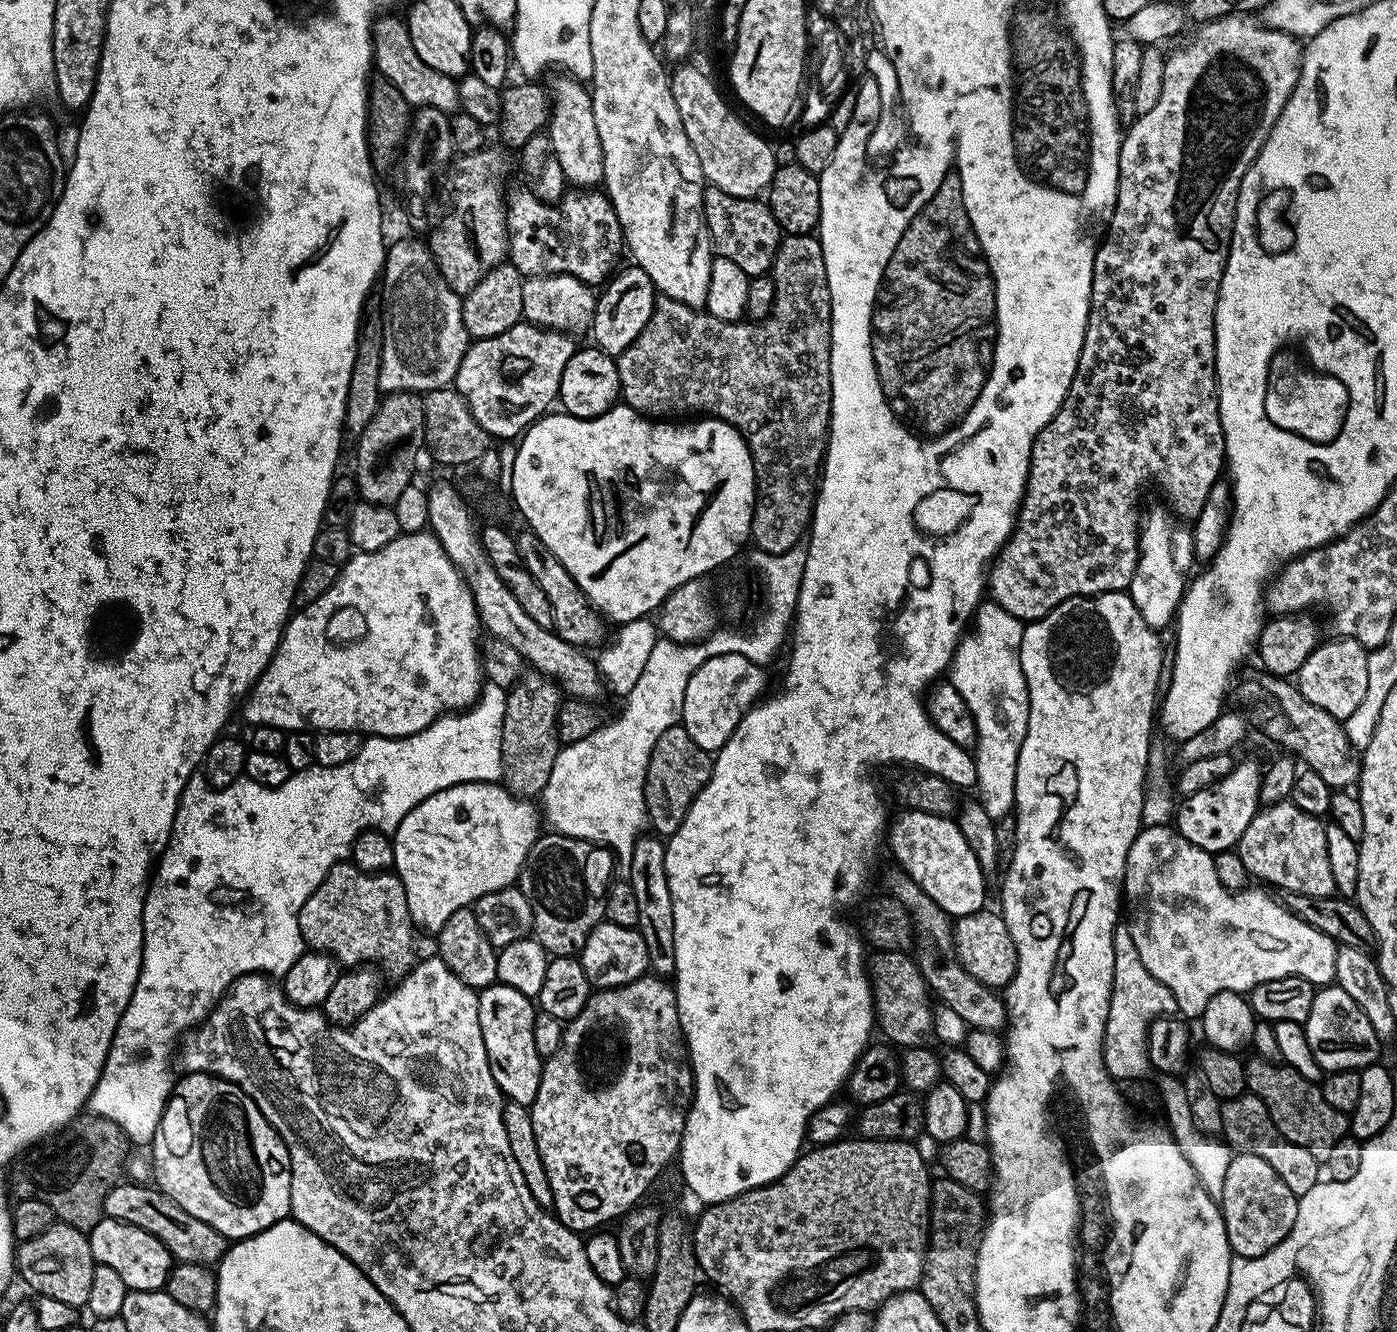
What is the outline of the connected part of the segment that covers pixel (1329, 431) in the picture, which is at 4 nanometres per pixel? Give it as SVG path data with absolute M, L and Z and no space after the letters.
M1284 336L1281 344L1276 344L1276 349L1268 356L1268 368L1264 368L1262 375L1262 414L1268 416L1268 422L1264 424L1272 424L1272 428L1284 431L1284 436L1296 436L1296 440L1304 440L1304 444L1314 442L1315 448L1332 448L1332 443L1339 442L1343 432L1348 432L1348 419L1350 419L1350 403L1352 402L1352 392L1348 388L1348 384L1340 381L1340 376L1330 376L1329 368L1320 368L1316 365L1316 360L1310 358L1308 352L1308 344L1300 341L1300 336Z

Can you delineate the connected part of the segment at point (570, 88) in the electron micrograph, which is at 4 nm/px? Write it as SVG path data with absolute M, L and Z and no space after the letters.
M560 74L550 84L550 115L546 133L569 185L580 190L592 190L603 181L604 155L602 142L598 138L598 126L594 126L592 94L581 81Z

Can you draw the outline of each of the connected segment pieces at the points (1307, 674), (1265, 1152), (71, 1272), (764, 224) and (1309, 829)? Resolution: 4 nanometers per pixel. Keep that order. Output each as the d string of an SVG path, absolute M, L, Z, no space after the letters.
M1348 636L1325 639L1313 650L1306 662L1302 663L1298 673L1298 687L1314 706L1326 710L1334 719L1341 722L1350 718L1350 714L1361 705L1366 695L1366 666L1369 649L1366 649Z
M1251 1094L1235 1096L1233 1100L1225 1100L1221 1103L1222 1110L1222 1136L1229 1148L1236 1154L1254 1154L1262 1158L1262 1162L1270 1162L1278 1178L1294 1190L1297 1198L1303 1198L1306 1190L1313 1188L1315 1184L1321 1183L1320 1165L1321 1161L1310 1154L1302 1146L1290 1142L1278 1131L1272 1121L1272 1115L1268 1113L1268 1107Z
M54 1222L38 1238L23 1241L14 1252L14 1268L36 1291L37 1297L55 1298L66 1306L83 1309L90 1298L90 1281L94 1279L96 1259L92 1257L87 1235L74 1226Z
M705 187L704 221L712 239L716 256L730 258L742 266L748 277L765 275L776 261L776 251L782 239L782 233L774 214L763 199L751 196L726 194L721 188Z
M1291 799L1280 801L1268 807L1261 807L1246 826L1238 845L1242 862L1246 862L1249 877L1265 880L1273 889L1297 892L1311 896L1331 896L1336 892L1334 874L1330 874L1330 854L1326 854L1326 824L1321 817L1306 814L1292 804Z

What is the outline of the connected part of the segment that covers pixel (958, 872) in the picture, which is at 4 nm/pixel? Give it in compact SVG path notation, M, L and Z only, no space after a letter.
M911 810L901 813L897 820L895 817L891 821L886 833L887 847L892 847L896 855L895 863L949 916L959 918L981 911L985 907L986 877L978 866L978 858L974 858L974 850L966 846L966 838L962 838L962 830L958 830L955 819Z

